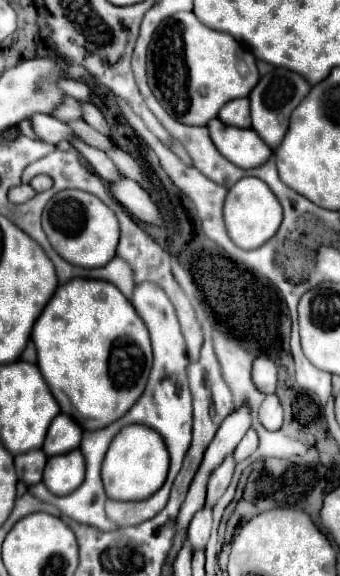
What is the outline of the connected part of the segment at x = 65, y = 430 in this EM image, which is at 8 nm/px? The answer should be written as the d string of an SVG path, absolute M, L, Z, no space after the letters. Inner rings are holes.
M59 414L49 426L43 450L47 452L47 456L71 452L71 450L79 448L81 434L83 434L83 428L79 428L79 424L71 416Z

